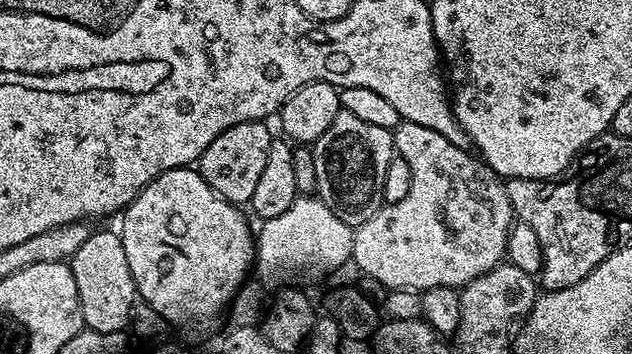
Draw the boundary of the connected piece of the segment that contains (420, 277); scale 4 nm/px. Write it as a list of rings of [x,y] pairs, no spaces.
[[[402,121],[392,131],[392,146],[395,154],[401,155],[406,165],[410,165],[410,193],[406,193],[402,201],[385,203],[370,221],[355,228],[351,259],[360,266],[361,276],[378,281],[393,291],[408,287],[423,293],[439,287],[462,289],[470,281],[482,277],[482,273],[505,262],[506,241],[514,212],[505,180],[496,170],[471,150],[454,145],[454,141],[446,141],[442,133],[426,129],[426,125]]]

